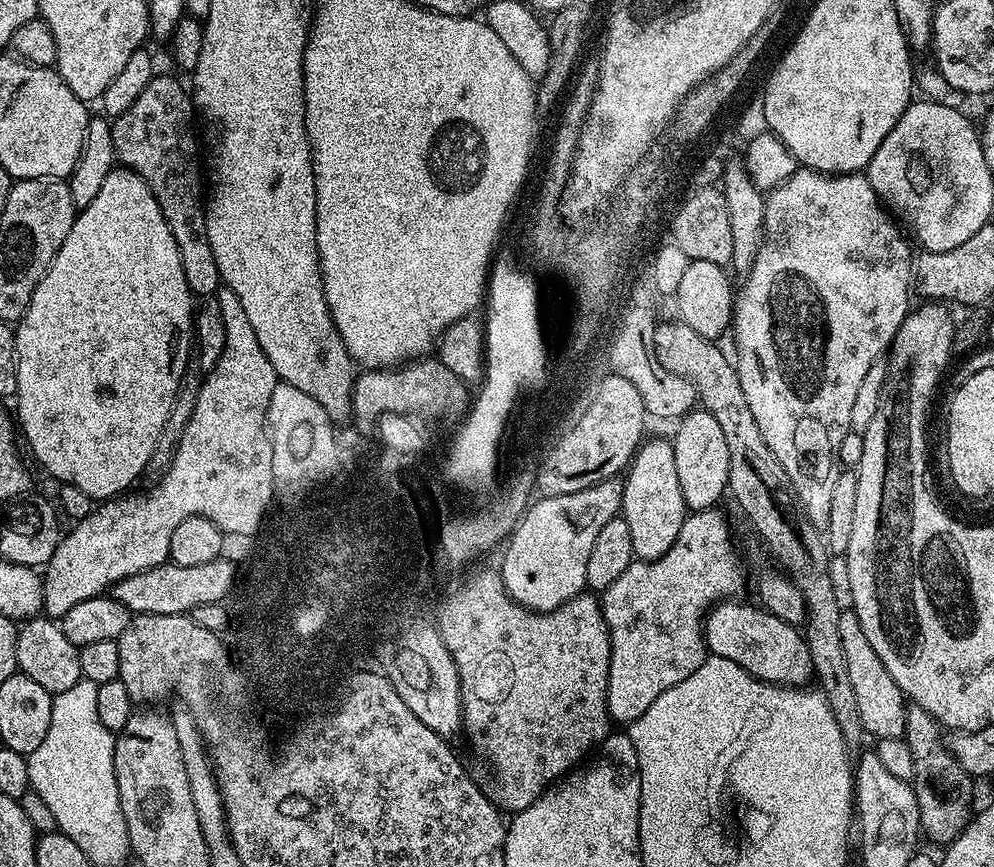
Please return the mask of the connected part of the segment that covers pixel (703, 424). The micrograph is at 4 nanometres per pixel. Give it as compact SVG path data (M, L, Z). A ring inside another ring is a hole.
M693 410L675 428L676 437L671 437L670 443L674 450L674 468L678 470L678 486L682 486L685 505L692 510L719 505L720 495L725 495L730 474L730 449L726 446L722 426L718 426L714 414Z

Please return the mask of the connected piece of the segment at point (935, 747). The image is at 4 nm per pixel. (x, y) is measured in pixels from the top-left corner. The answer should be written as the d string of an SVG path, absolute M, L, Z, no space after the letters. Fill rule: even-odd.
M912 704L908 708L902 739L910 746L910 756L914 758L916 773L912 775L910 783L918 798L920 831L923 839L933 840L941 846L952 844L970 822L970 813L973 811L973 777L969 776L966 770L962 770L958 758L948 748L942 725L926 710L922 710L922 706Z

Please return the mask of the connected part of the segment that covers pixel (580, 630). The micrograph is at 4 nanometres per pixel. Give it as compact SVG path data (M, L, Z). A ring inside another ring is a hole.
M495 571L480 572L477 576L461 579L440 600L436 608L435 631L439 632L440 640L446 646L446 650L452 655L452 661L456 663L456 669L460 675L460 699L462 701L462 724L468 728L468 736L472 744L488 759L492 767L492 788L490 787L490 799L497 808L508 814L515 814L530 806L543 792L561 778L568 775L585 759L588 751L599 749L600 743L610 735L610 717L608 714L608 679L610 678L610 658L612 657L612 639L608 633L608 623L604 617L604 609L601 601L592 594L581 594L570 598L562 606L558 606L553 612L532 612L529 608L522 607L506 590L504 579Z

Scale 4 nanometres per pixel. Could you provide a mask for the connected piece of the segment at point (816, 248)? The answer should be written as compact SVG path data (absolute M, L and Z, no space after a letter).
M803 166L797 167L794 175L785 184L779 184L777 188L767 193L764 209L766 210L764 241L758 250L750 274L743 277L741 284L744 285L741 288L739 285L732 305L730 336L736 339L734 363L738 382L742 382L742 394L746 394L746 402L750 405L750 411L754 413L754 422L758 422L758 430L762 430L766 446L770 446L774 458L778 458L788 479L791 495L796 495L805 518L814 527L824 530L830 522L830 501L838 475L836 451L842 438L846 438L850 431L850 413L854 407L854 398L858 395L862 378L866 378L866 370L870 370L870 366L874 366L874 362L891 349L892 339L896 337L896 332L910 311L908 295L913 295L914 292L913 245L911 243L908 245L904 241L905 233L901 225L890 215L889 209L882 203L879 194L874 190L874 186L870 186L867 175L864 174L829 174L815 172L814 169Z

